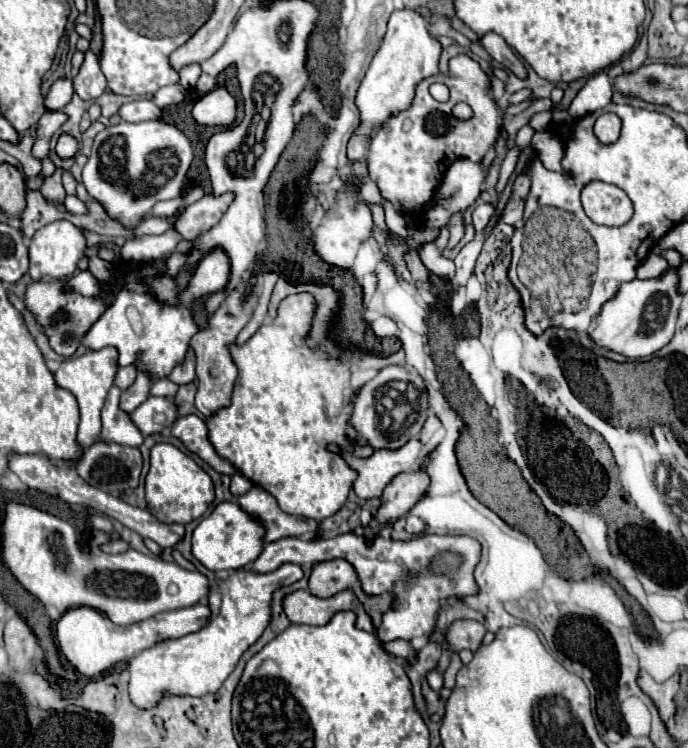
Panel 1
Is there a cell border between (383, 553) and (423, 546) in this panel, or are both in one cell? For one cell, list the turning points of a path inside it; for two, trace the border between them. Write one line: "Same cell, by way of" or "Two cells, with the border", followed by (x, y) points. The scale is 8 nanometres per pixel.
Same cell, by way of (403, 550)

